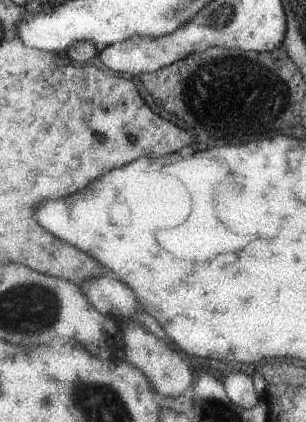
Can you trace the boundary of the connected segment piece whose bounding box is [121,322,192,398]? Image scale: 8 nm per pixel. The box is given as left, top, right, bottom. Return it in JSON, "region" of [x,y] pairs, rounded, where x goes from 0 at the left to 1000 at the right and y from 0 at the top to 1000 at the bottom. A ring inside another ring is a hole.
{"region":[[[399,763],[395,784],[408,818],[408,853],[480,886],[520,941],[569,938],[575,943],[621,929],[627,882],[614,863],[588,848],[588,839],[549,820],[542,803],[487,789],[458,765]]]}

